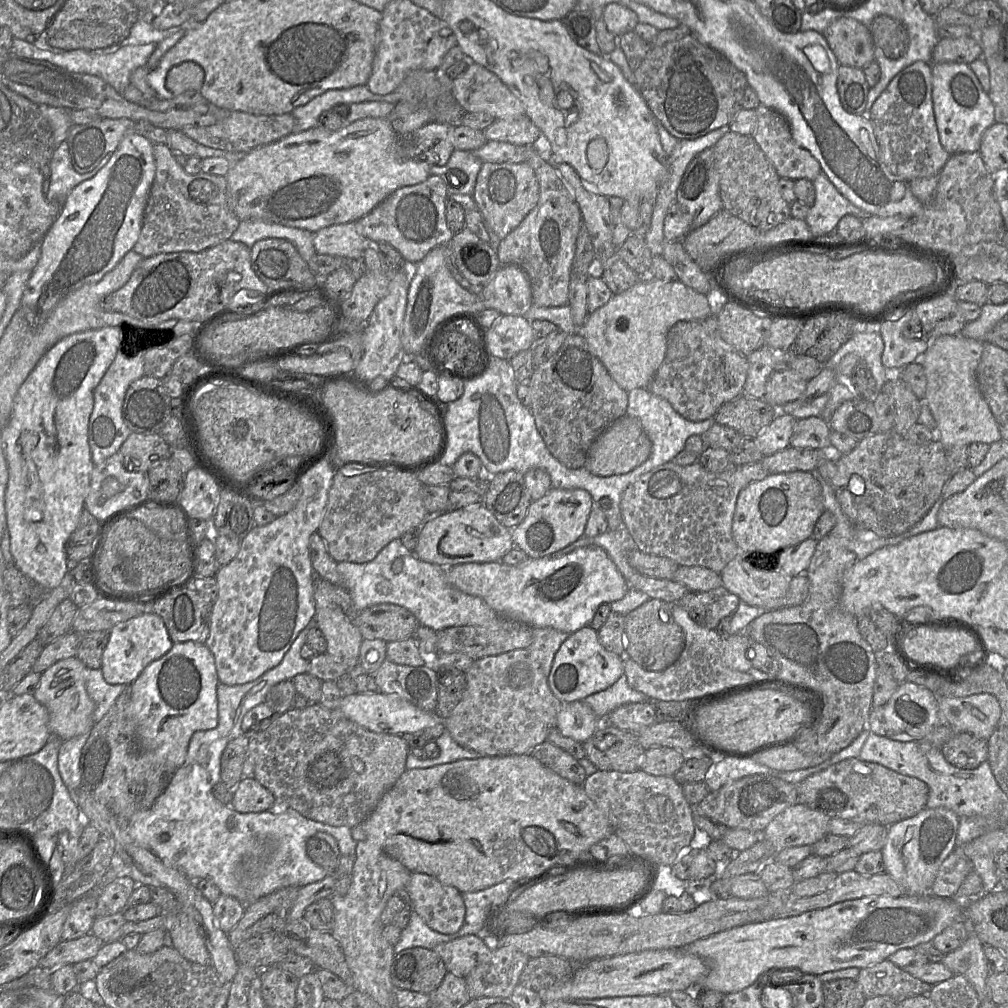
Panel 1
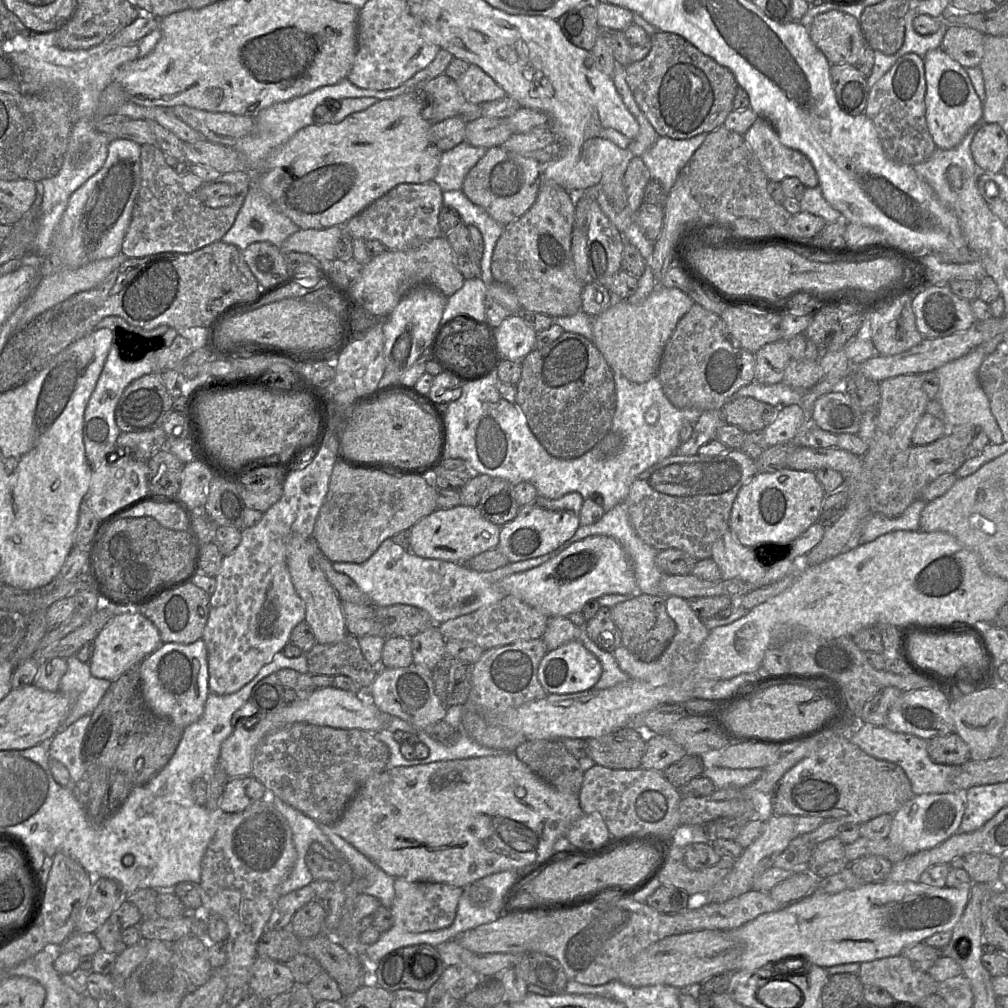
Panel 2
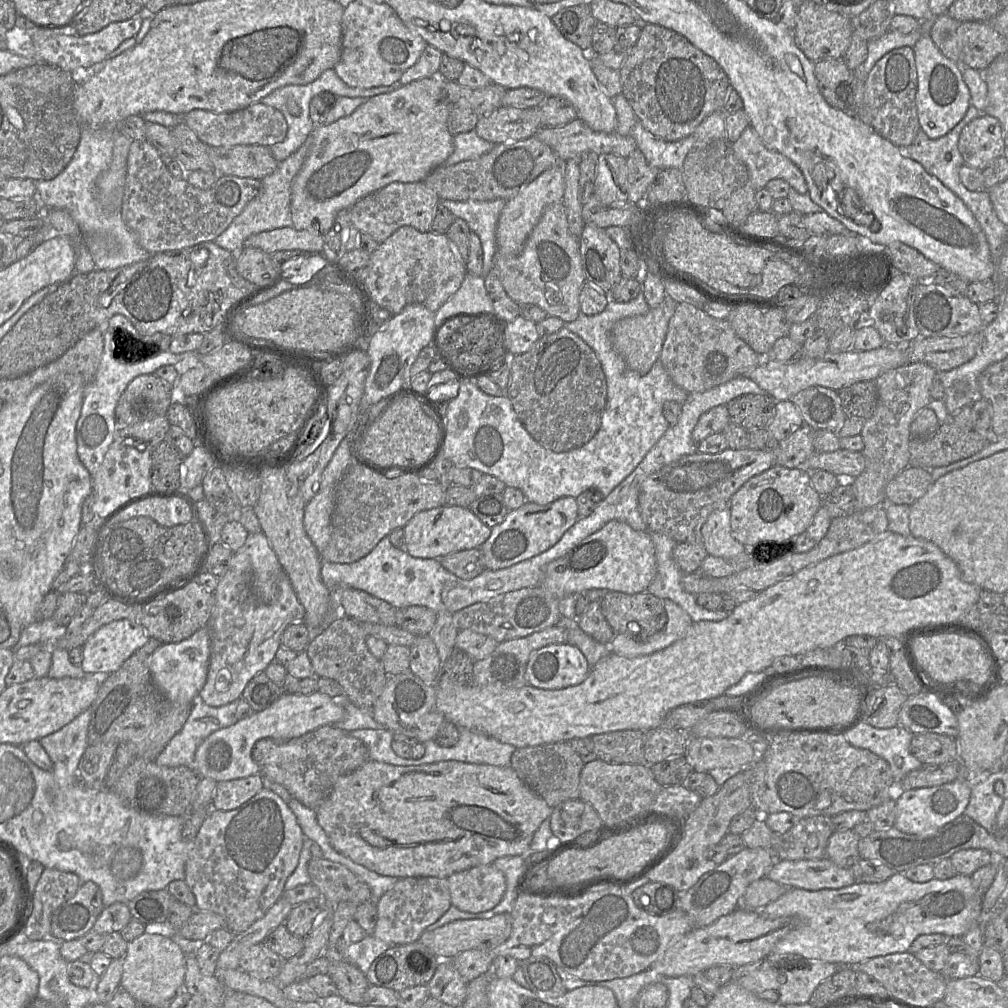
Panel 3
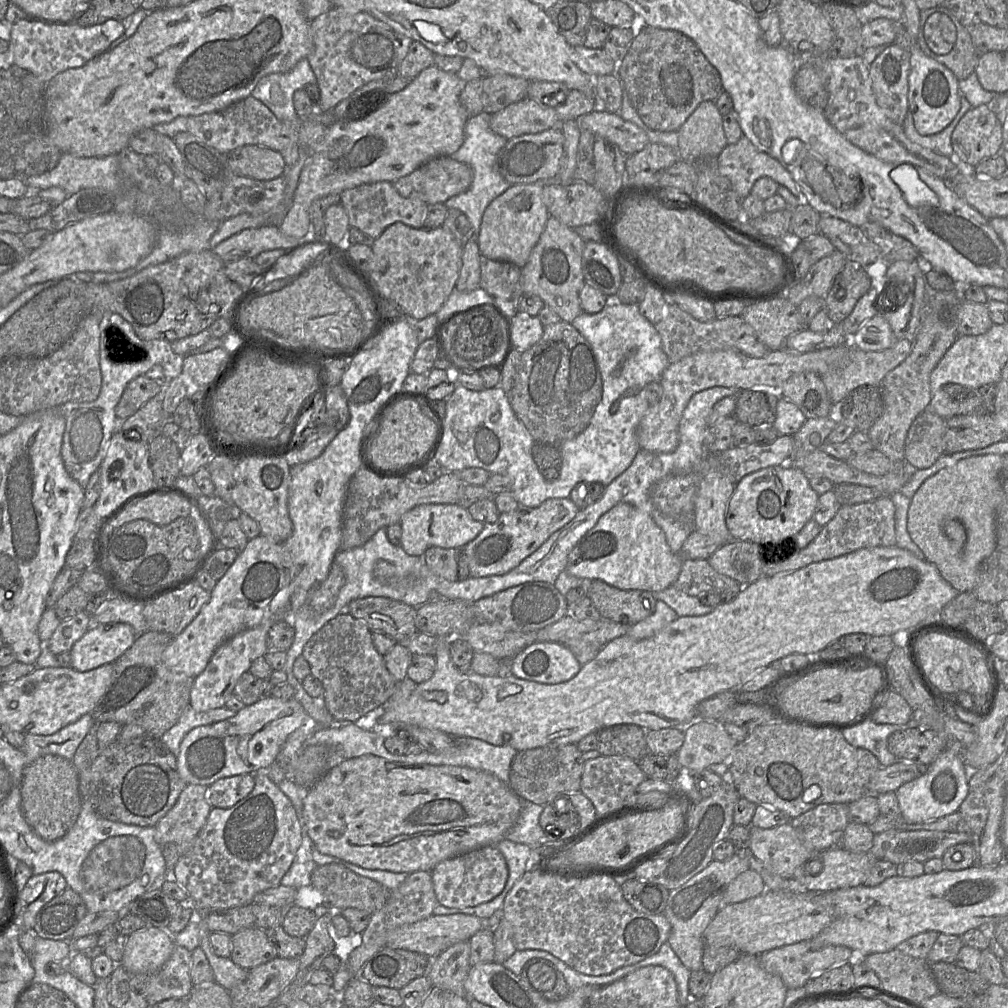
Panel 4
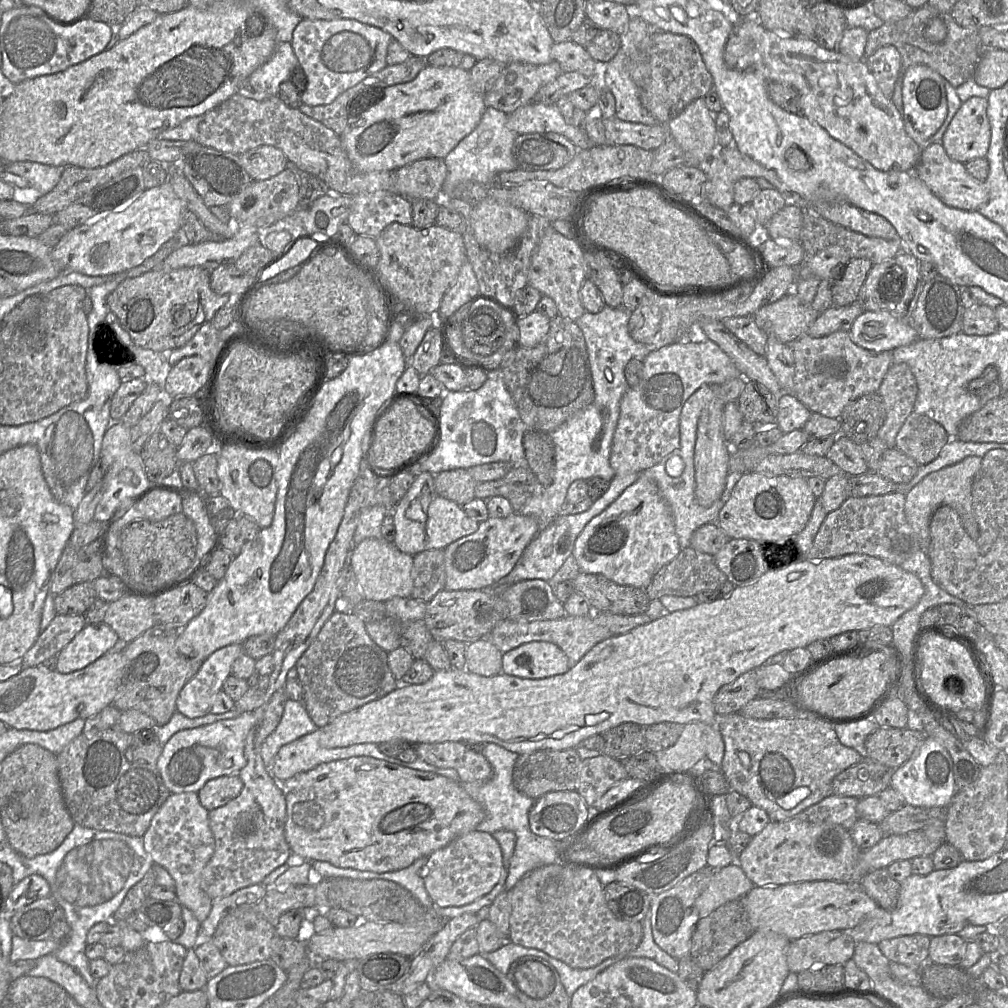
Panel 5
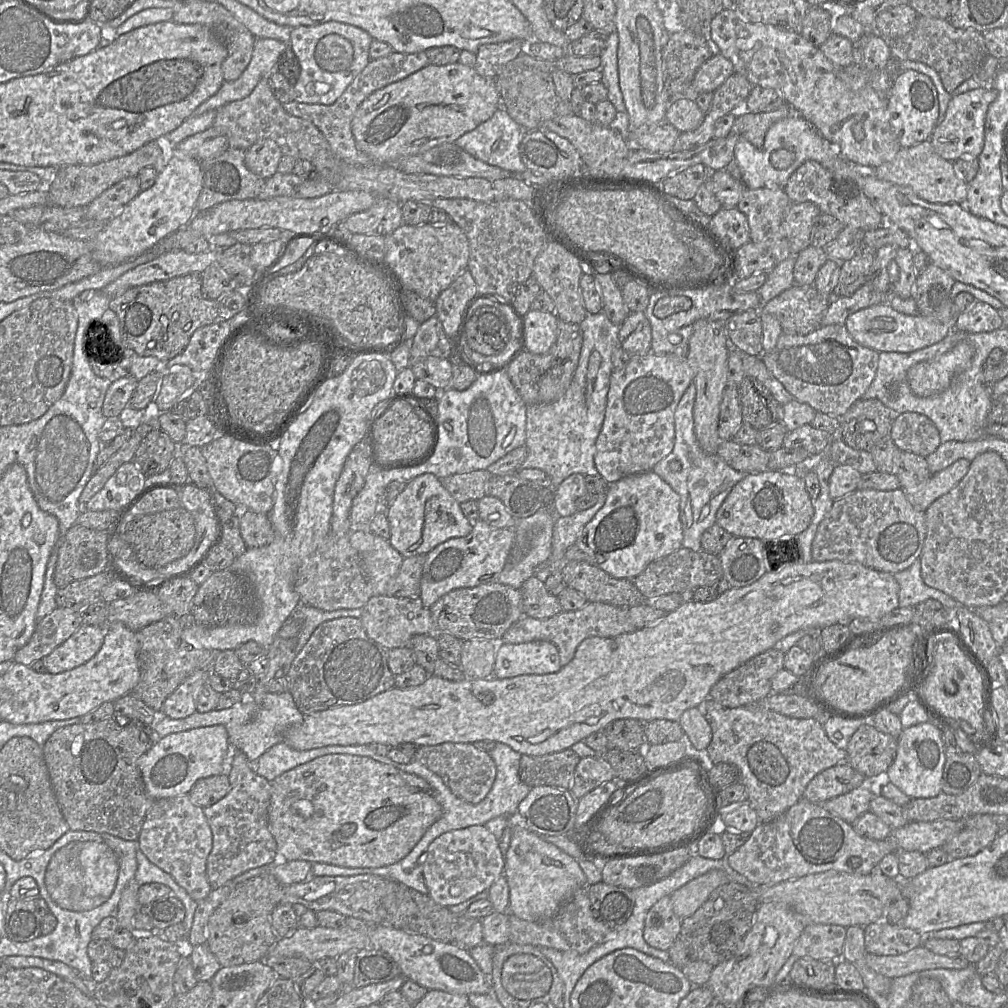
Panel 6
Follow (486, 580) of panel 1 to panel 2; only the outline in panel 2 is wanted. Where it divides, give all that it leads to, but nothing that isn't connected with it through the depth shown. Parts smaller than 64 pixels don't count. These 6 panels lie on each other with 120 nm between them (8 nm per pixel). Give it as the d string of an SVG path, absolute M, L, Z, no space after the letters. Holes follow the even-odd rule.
M597 535L573 543L546 563L515 573L500 582L506 595L514 595L549 617L581 612L585 604L606 594L639 593L631 562L615 539Z

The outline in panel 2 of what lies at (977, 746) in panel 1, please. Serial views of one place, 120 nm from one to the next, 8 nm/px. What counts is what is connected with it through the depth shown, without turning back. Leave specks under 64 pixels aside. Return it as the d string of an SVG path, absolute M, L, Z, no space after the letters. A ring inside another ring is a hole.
M956 732L927 740L927 752L936 764L960 766L971 759L969 747Z

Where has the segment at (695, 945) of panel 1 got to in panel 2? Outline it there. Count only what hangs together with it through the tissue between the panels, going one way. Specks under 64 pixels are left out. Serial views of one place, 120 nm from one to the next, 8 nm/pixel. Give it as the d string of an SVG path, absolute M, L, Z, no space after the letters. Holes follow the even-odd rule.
M886 880L863 883L855 889L835 894L815 891L778 911L761 914L729 931L731 937L741 946L738 970L753 972L766 964L778 965L791 961L827 968L900 955L906 947L924 942L937 932L952 931L966 908L970 891L970 887L935 887L919 882L893 883Z

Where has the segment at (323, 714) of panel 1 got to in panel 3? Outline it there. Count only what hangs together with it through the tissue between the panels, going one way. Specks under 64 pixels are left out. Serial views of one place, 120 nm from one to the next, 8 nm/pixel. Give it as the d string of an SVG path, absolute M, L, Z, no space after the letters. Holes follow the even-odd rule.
M335 725L320 726L286 741L264 738L256 742L252 758L267 783L278 783L305 806L316 810L331 794L338 779L358 769L370 755L367 746Z

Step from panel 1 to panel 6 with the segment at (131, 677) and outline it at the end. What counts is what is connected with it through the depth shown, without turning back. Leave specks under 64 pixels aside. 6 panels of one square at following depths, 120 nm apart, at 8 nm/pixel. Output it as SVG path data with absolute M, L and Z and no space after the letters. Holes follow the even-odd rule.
M82 624L71 637L42 659L46 671L58 674L85 664L99 652L105 636L104 626Z

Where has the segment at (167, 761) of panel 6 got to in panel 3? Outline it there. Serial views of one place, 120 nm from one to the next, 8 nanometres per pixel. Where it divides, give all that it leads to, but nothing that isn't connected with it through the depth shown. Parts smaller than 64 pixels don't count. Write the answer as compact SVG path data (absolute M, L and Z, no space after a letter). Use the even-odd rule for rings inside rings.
M319 691L308 695L286 693L265 710L252 712L234 725L210 734L197 748L192 769L201 778L211 778L216 782L260 774L259 766L252 758L252 749L257 741L264 738L279 741L297 738L320 726L333 725L343 716L343 706L327 694Z

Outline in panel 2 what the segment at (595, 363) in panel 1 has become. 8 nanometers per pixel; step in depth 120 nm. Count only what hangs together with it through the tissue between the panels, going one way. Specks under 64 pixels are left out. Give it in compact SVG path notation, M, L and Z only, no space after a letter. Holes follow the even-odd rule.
M564 331L550 345L531 350L520 362L522 372L516 385L516 403L531 431L549 454L560 459L580 457L610 432L617 402L615 381L612 369L592 341Z

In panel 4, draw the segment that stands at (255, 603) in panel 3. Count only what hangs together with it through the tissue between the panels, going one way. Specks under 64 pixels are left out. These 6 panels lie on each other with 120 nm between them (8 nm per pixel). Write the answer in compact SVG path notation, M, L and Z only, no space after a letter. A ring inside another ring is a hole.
M277 621L263 622L254 628L242 631L217 648L204 671L194 679L189 705L195 711L206 712L225 706L242 674L249 672L255 659L265 656L268 652L267 636L275 622Z

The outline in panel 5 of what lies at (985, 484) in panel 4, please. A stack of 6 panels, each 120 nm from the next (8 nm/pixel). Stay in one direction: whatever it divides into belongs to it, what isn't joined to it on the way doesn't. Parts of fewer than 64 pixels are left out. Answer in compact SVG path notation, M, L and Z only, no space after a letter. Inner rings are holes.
M966 457L956 464L930 473L905 495L905 516L918 536L919 550L925 550L927 553L927 547L930 543L931 517L940 506L944 505L950 506L959 514L965 531L972 539L979 537L979 526L972 508L971 489L981 463L981 457Z

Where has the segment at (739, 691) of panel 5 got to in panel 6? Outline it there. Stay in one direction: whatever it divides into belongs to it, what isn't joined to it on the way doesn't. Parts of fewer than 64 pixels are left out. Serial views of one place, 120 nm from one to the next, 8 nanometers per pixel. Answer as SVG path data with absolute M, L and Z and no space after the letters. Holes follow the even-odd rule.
M775 647L756 655L721 677L712 686L709 698L728 708L757 704L772 693L771 679L784 668L784 658L785 653Z

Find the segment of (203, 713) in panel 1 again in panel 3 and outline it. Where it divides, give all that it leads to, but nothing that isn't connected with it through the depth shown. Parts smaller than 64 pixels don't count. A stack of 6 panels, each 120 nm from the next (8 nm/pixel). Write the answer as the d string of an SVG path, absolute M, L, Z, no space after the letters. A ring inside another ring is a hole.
M208 627L196 631L189 638L178 642L162 644L151 656L152 679L166 698L174 704L192 704L199 697L208 674L210 658L210 636Z

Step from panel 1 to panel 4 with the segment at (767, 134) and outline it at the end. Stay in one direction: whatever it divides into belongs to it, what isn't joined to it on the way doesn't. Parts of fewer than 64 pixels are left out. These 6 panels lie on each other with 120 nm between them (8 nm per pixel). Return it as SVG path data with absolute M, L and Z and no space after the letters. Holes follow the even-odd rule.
M744 135L736 143L727 144L717 161L719 172L730 180L742 198L750 194L757 179L769 177L804 200L789 171L778 160L758 150Z

